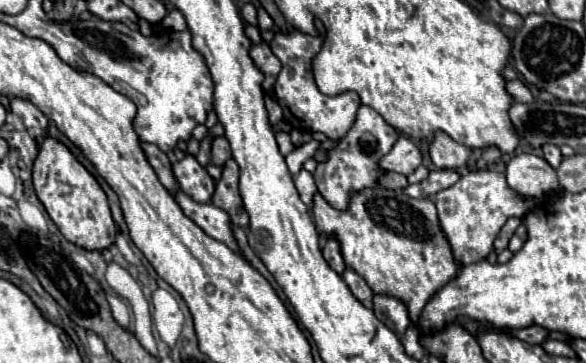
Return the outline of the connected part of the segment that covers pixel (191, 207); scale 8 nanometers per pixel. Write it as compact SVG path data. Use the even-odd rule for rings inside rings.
M182 191L174 193L174 199L180 205L180 209L184 211L184 215L188 219L192 219L206 235L214 237L216 241L222 241L234 253L238 253L238 245L232 235L232 229L230 229L230 219L222 209L214 207L212 203L196 203Z

